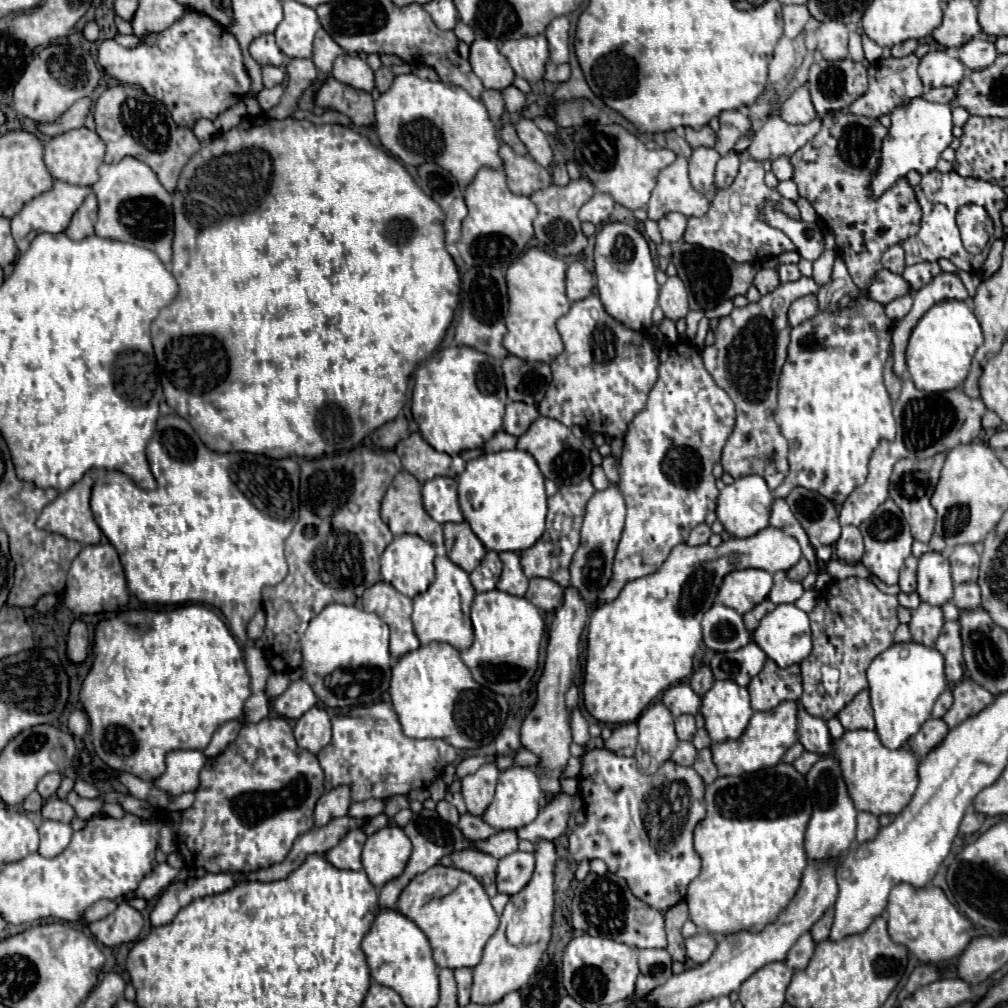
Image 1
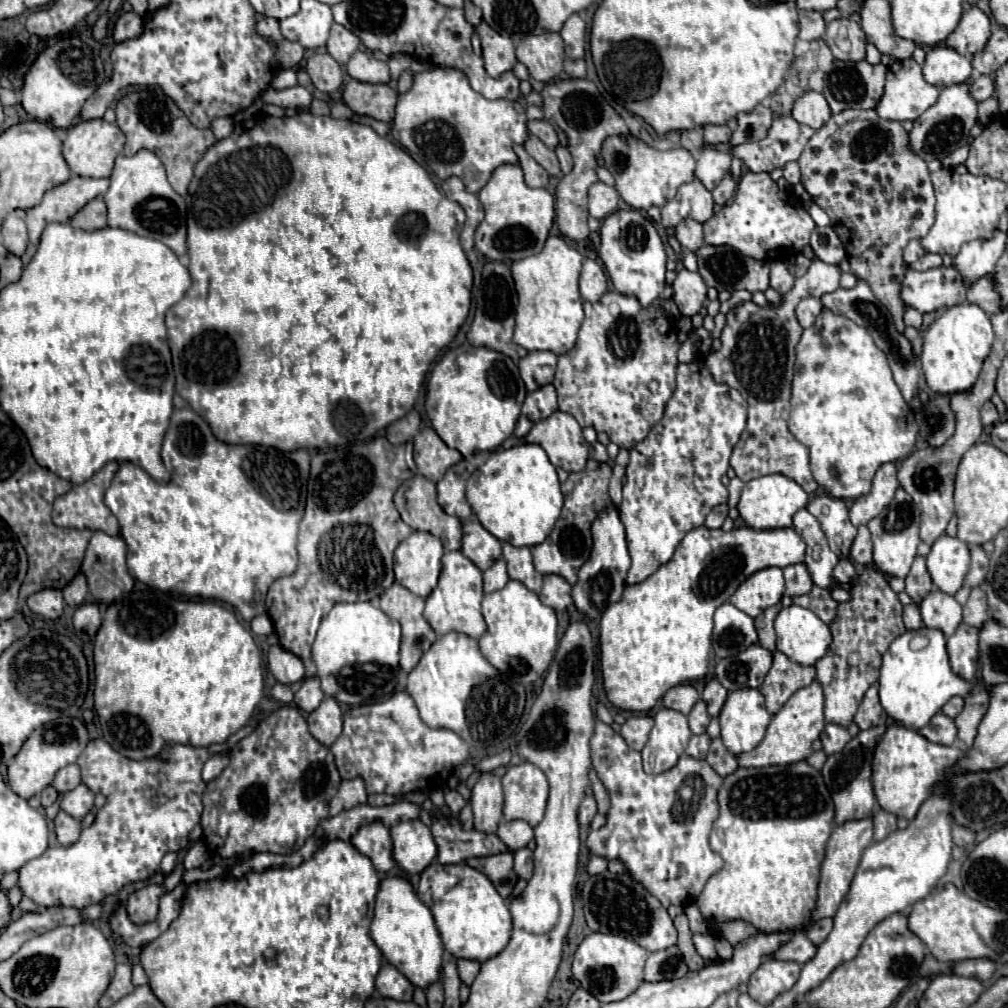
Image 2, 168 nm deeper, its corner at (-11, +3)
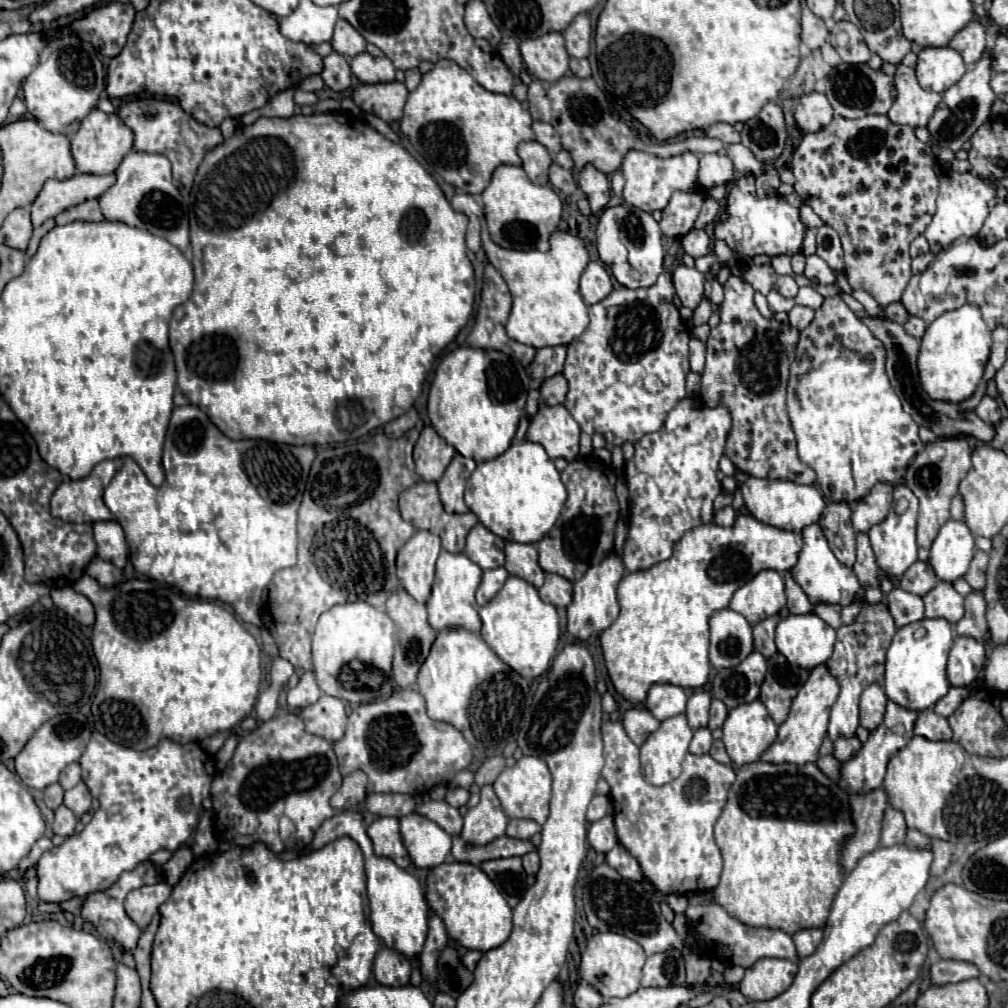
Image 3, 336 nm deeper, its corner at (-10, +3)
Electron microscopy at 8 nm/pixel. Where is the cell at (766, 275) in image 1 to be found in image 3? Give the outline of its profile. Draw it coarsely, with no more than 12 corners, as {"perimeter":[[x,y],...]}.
{"perimeter":[[780,275],[774,289],[782,297],[798,295],[798,285],[790,275]]}

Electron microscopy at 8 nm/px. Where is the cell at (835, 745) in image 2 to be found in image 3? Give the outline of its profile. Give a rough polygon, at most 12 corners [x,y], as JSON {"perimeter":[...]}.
{"perimeter":[[858,737],[834,739],[834,757],[850,759],[860,749]]}

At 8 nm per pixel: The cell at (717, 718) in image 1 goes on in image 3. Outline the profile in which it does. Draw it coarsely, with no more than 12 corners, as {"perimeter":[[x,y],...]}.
{"perimeter":[[760,699],[728,711],[724,745],[736,767],[776,739]]}

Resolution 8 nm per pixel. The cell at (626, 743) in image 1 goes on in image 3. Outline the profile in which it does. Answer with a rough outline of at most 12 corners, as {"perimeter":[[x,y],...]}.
{"perimeter":[[628,709],[622,725],[634,745],[658,729],[648,709]]}

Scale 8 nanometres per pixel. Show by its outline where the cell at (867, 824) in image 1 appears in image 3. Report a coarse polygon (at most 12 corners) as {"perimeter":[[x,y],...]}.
{"perimeter":[[886,807],[880,845],[904,843],[904,815]]}

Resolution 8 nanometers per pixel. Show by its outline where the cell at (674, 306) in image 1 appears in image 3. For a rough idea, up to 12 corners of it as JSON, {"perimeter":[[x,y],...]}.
{"perimeter":[[686,265],[674,271],[674,289],[684,307],[702,301],[704,275]]}

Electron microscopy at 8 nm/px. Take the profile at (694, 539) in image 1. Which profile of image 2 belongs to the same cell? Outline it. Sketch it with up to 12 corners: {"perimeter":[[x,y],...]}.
{"perimeter":[[727,503],[717,505],[705,527],[719,529],[727,517]]}

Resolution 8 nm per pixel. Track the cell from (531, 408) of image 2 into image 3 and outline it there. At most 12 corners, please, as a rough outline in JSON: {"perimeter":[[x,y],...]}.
{"perimeter":[[548,377],[540,387],[540,405],[566,399],[566,379]]}

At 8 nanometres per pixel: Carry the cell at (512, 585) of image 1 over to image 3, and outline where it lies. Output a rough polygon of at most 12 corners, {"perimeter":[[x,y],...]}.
{"perimeter":[[506,543],[506,571],[536,589],[544,583],[534,545]]}

